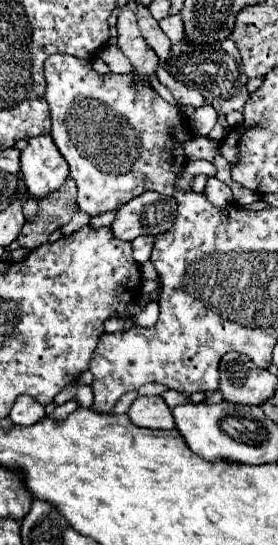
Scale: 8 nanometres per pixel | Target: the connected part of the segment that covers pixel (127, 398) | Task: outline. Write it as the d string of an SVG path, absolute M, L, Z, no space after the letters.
M127 393L127 395L123 395L123 397L117 401L117 405L115 405L113 413L117 413L117 415L127 413L127 411L129 411L129 407L133 405L133 401L135 401L135 399L137 399L137 393Z

